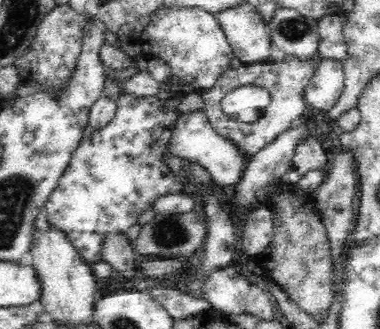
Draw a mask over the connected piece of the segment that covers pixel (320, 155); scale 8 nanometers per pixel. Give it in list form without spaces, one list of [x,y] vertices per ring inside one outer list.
[[[308,139],[296,149],[290,169],[280,178],[285,184],[298,183],[308,171],[319,171],[326,175],[330,166],[324,147],[316,139]]]

